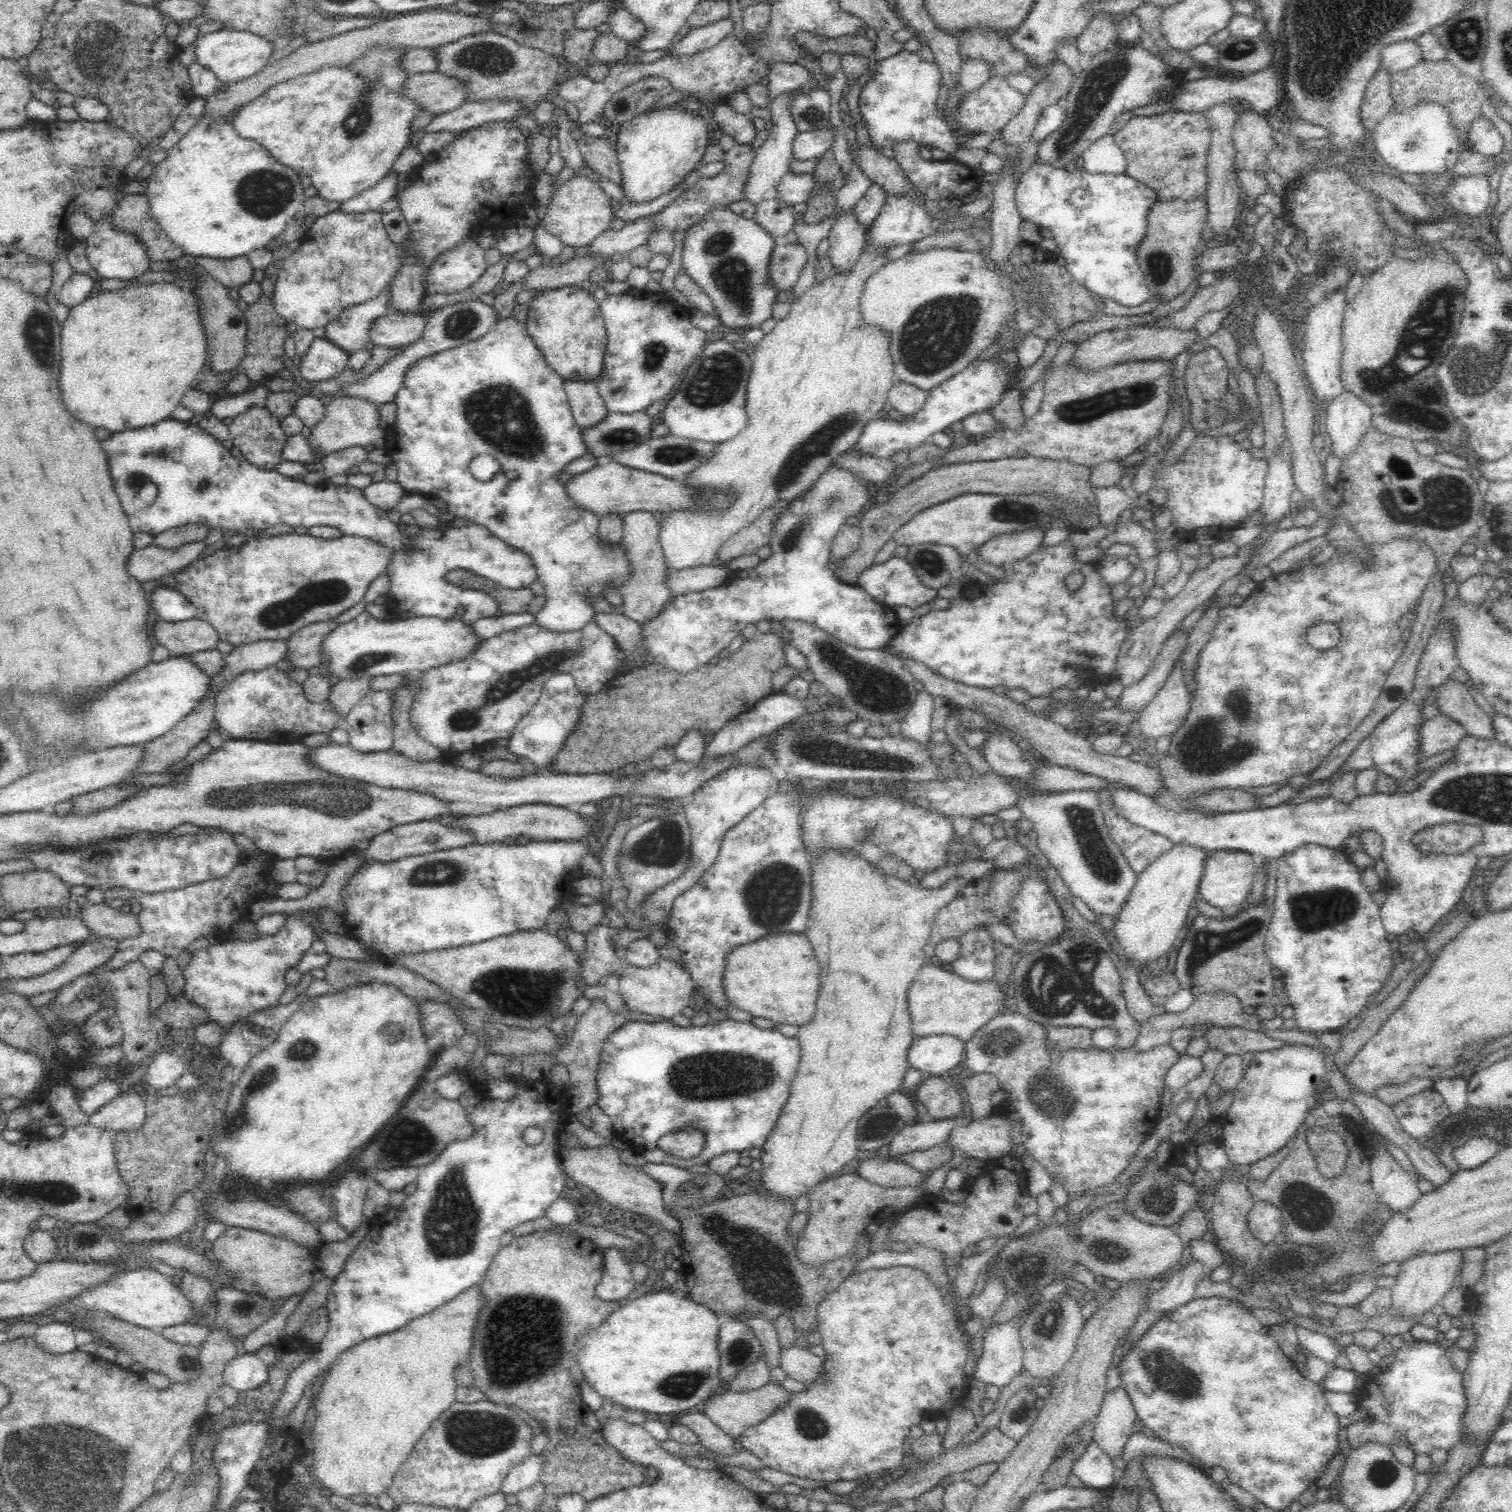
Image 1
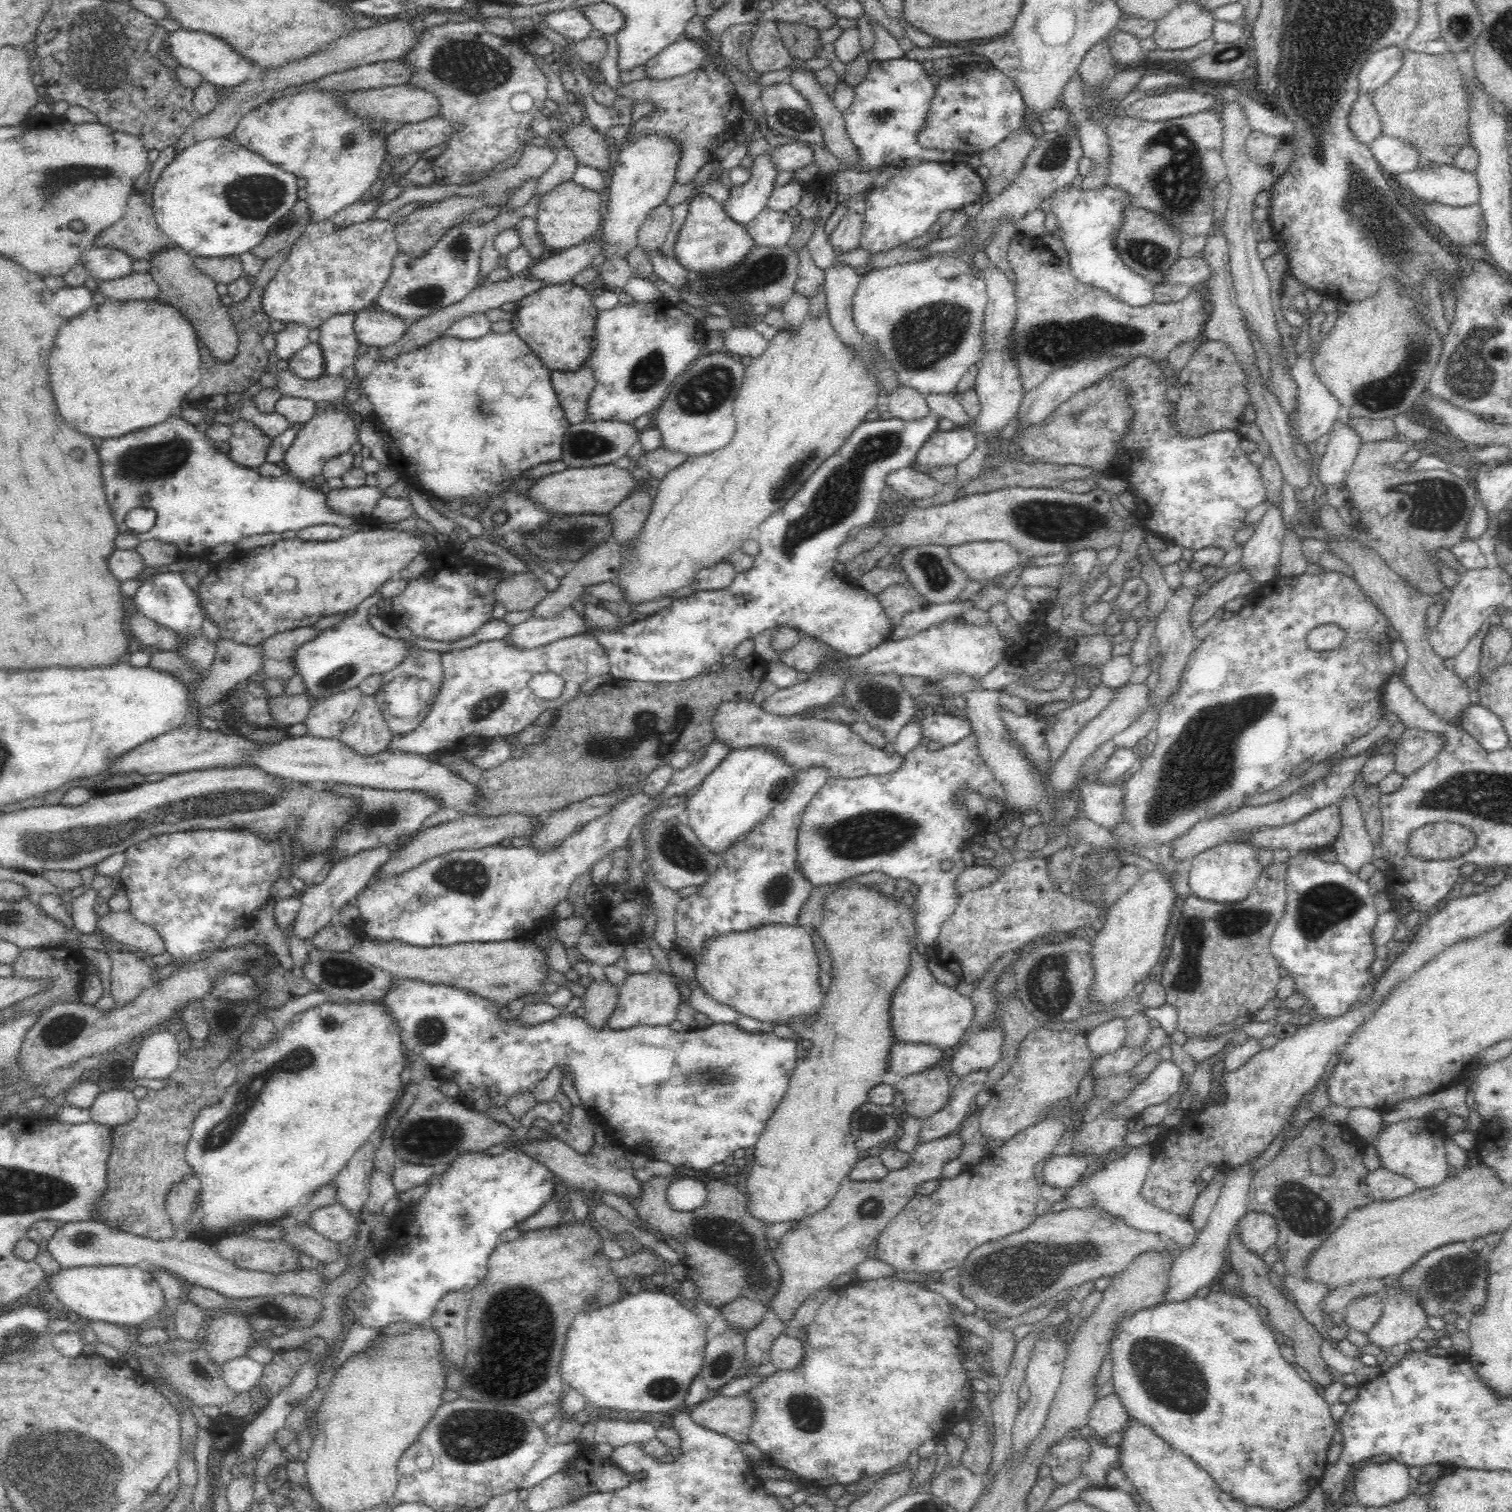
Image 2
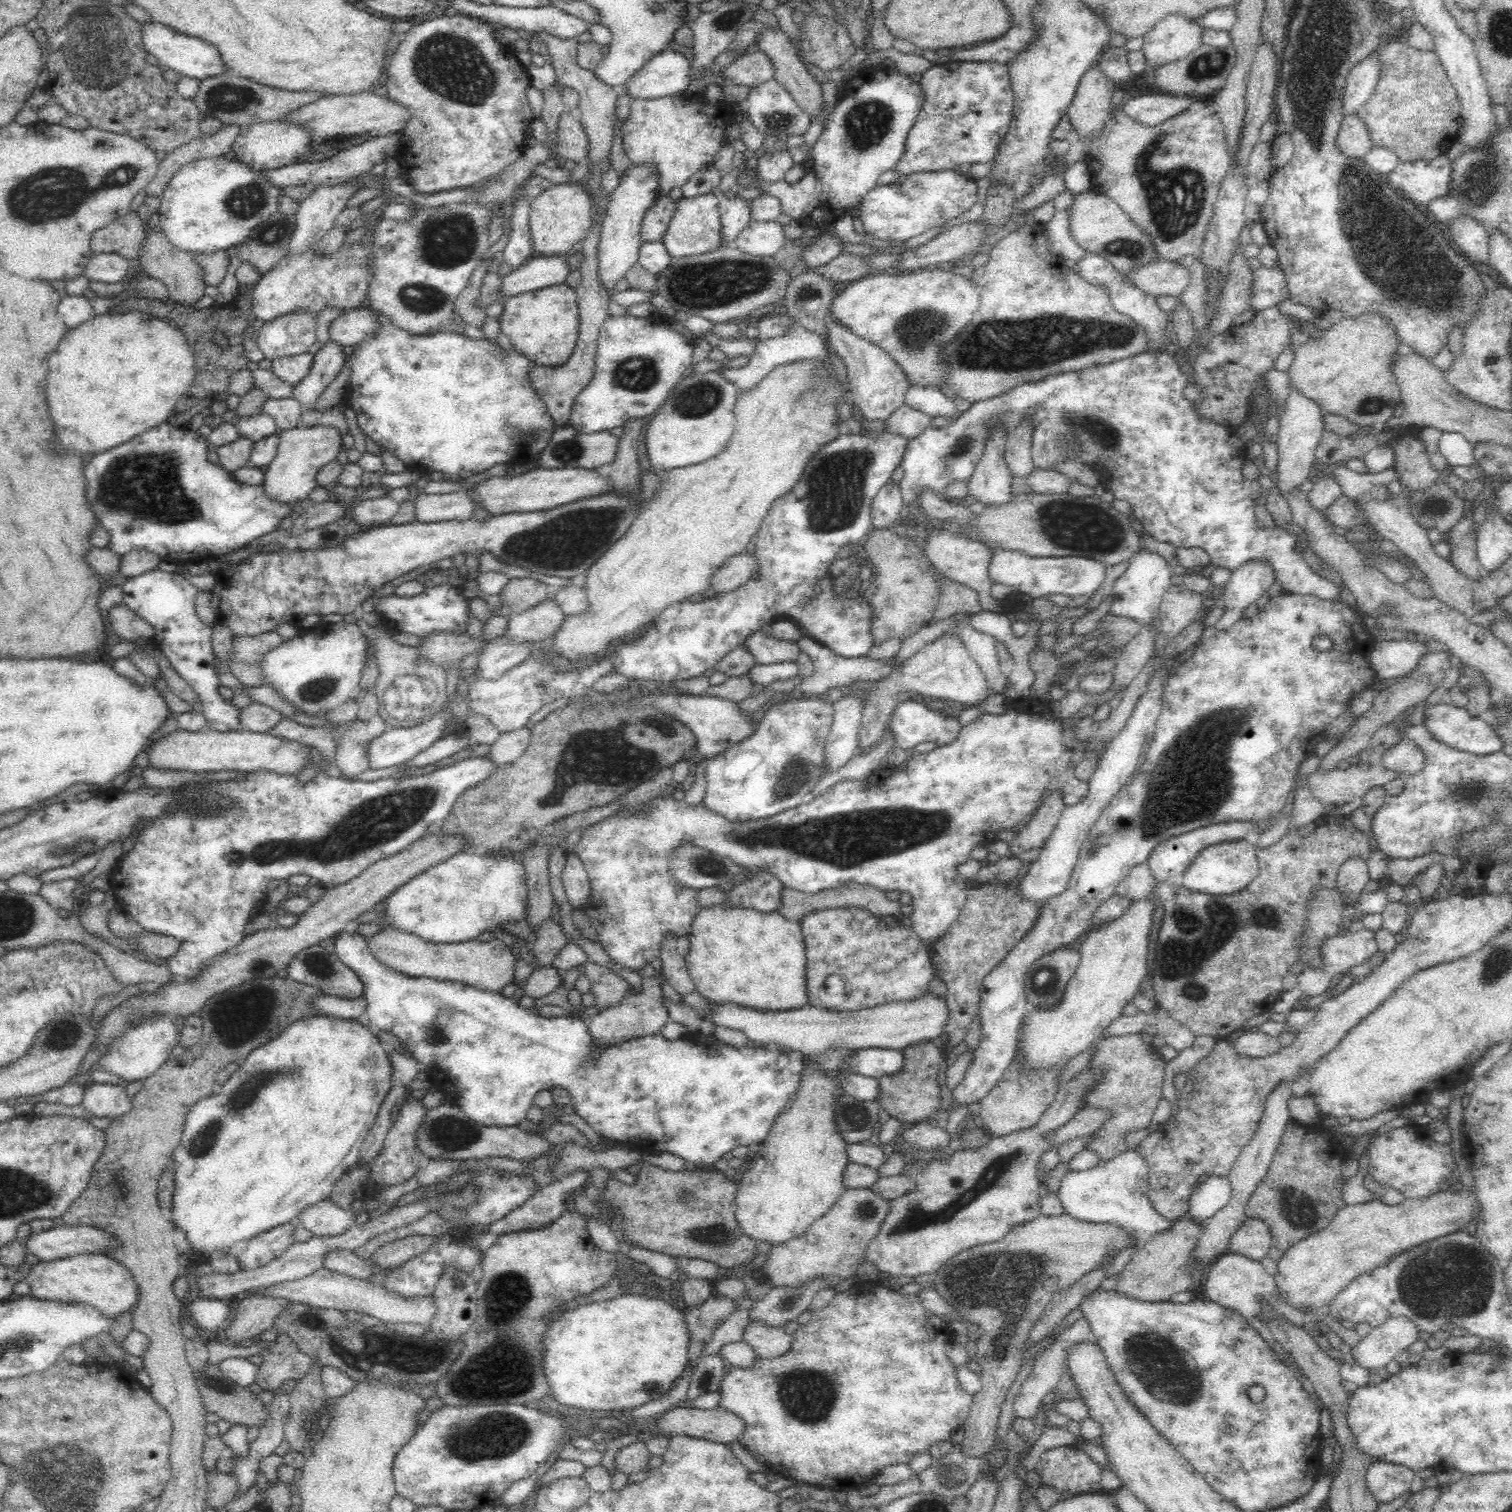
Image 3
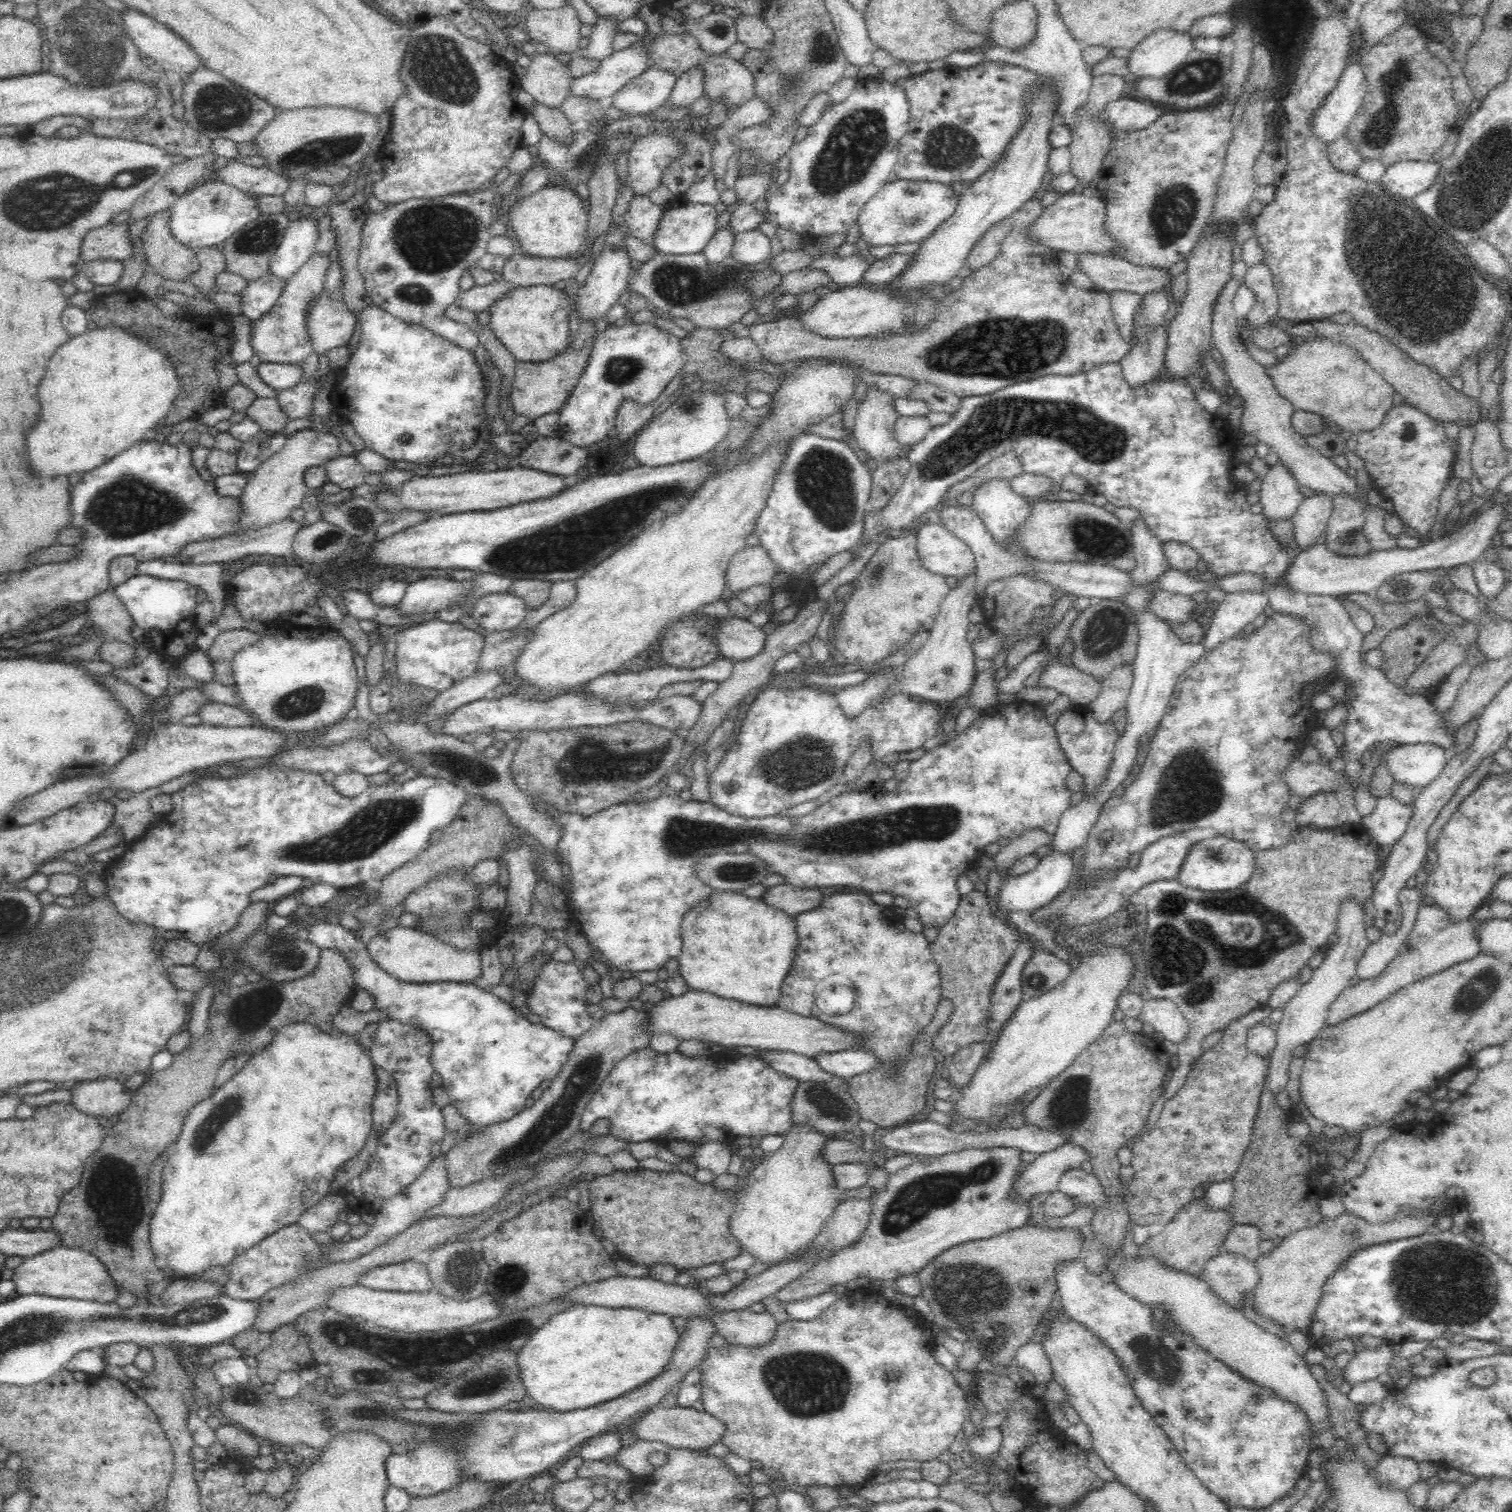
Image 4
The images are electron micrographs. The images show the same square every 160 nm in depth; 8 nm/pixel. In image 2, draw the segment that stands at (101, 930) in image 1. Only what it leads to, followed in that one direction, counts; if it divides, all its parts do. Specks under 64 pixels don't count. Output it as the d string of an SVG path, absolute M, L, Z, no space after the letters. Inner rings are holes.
M129 911L97 916L96 926L97 932L111 941L140 948L153 956L166 952L162 936L150 925L138 922Z

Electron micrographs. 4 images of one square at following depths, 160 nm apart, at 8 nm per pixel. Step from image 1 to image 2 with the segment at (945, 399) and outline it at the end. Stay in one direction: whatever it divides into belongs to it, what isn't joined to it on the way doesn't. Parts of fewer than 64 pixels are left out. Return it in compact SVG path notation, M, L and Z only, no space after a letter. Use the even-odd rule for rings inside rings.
M928 412L924 419L914 421L892 417L889 420L862 422L849 439L818 466L793 498L758 525L753 537L760 545L760 552L755 556L754 566L750 570L737 573L726 588L694 591L688 596L675 598L668 607L626 625L624 630L592 632L609 658L612 678L654 683L685 681L703 674L705 670L714 669L725 656L733 654L733 650L746 638L753 638L764 630L778 626L790 626L814 636L834 650L853 658L890 640L894 627L876 595L850 586L834 573L832 564L838 546L846 540L848 532L876 523L888 474L911 466L926 438L940 430L938 422L941 418Z

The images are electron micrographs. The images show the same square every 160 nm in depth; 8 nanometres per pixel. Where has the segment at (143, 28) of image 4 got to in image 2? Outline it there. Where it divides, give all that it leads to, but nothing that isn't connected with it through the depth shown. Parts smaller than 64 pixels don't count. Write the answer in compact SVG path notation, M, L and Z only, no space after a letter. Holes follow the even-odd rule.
M178 29L168 32L168 36L162 41L162 46L174 56L180 66L192 68L202 75L203 80L220 87L232 87L246 81L256 65L234 52L234 49L221 38L202 31Z

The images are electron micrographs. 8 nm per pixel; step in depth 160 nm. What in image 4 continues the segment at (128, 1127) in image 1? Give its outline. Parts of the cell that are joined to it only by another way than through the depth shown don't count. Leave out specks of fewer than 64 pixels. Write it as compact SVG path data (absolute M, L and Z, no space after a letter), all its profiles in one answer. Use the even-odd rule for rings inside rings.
M116 1079L79 1081L70 1088L71 1103L80 1113L109 1119L128 1109L134 1092Z

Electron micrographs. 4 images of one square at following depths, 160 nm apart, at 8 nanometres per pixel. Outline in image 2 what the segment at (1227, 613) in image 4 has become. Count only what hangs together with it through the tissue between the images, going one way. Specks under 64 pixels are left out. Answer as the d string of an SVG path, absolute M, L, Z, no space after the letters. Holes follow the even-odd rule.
M1265 502L1267 511L1259 520L1254 533L1243 544L1240 568L1251 570L1249 582L1266 584L1274 577L1274 568L1280 558L1285 524L1282 521L1281 504Z

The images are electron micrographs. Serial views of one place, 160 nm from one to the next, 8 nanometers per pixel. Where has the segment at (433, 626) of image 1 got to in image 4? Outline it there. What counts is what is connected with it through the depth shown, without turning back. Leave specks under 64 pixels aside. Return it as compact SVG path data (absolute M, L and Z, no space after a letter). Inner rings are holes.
M316 626L316 630L312 628L306 628L306 630L288 630L288 632L280 632L276 636L272 634L264 634L259 636L259 641L245 646L240 649L234 656L231 662L231 669L234 675L233 686L235 688L237 697L240 700L240 706L244 710L247 710L260 722L260 726L266 728L273 728L274 730L288 730L294 732L302 731L314 731L315 729L322 728L323 726L329 726L334 722L340 721L352 708L355 707L355 700L357 697L357 691L359 690L358 674L356 673L356 665L354 665L354 658L352 657L353 647L352 644L348 644L346 638L340 634L338 628L332 629L331 626Z

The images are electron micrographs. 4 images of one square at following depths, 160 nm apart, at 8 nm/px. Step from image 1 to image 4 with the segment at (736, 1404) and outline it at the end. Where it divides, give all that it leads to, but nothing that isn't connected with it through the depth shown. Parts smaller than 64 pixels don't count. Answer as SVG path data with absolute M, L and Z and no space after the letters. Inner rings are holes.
M658 1404L633 1422L631 1431L639 1441L664 1442L669 1448L683 1450L704 1450L720 1442L720 1438L726 1432L726 1425L718 1418L714 1418L706 1411L698 1411L693 1407L666 1406Z

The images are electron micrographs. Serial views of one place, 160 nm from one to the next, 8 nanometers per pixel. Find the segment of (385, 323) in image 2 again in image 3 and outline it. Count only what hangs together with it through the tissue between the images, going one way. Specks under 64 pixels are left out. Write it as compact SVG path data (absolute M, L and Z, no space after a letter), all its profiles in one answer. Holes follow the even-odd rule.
M367 306L344 310L331 322L328 328L329 340L350 350L366 336L373 336L380 325L376 312Z

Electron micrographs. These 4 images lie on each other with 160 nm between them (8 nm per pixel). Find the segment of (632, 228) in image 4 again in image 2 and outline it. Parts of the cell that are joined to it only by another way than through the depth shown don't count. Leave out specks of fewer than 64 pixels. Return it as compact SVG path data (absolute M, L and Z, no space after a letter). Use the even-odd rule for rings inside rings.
M666 201L653 208L638 230L638 244L648 252L659 250L670 232L672 206Z

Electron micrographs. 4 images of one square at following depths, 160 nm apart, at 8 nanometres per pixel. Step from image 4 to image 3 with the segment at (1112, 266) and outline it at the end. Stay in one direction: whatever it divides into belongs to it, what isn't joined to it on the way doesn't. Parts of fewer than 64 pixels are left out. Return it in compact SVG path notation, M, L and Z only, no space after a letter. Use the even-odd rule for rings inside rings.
M1152 261L1125 273L1125 278L1142 292L1152 296L1182 296L1189 284L1189 269L1176 261Z

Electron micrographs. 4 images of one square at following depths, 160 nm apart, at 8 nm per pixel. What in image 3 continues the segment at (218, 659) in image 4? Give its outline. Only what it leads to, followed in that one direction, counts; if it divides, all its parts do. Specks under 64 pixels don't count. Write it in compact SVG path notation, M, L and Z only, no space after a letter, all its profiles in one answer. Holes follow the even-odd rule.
M275 631L258 634L253 637L236 635L233 638L233 649L229 660L229 672L244 687L261 686L265 678L261 673L261 658L273 648L280 646L284 639Z

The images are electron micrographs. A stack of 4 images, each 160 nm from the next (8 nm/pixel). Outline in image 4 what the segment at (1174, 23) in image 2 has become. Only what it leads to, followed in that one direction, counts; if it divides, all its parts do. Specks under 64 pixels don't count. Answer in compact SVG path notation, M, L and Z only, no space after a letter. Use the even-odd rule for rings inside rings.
M1158 28L1141 40L1127 58L1129 79L1162 78L1176 70L1193 49L1193 38L1187 32Z

